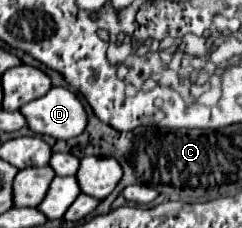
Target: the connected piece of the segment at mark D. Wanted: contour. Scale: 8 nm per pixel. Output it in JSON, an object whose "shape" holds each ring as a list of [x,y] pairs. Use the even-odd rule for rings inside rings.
{"shape":[[[52,88],[42,98],[28,102],[20,112],[34,134],[46,134],[58,140],[70,140],[86,128],[84,106],[66,88]]]}

